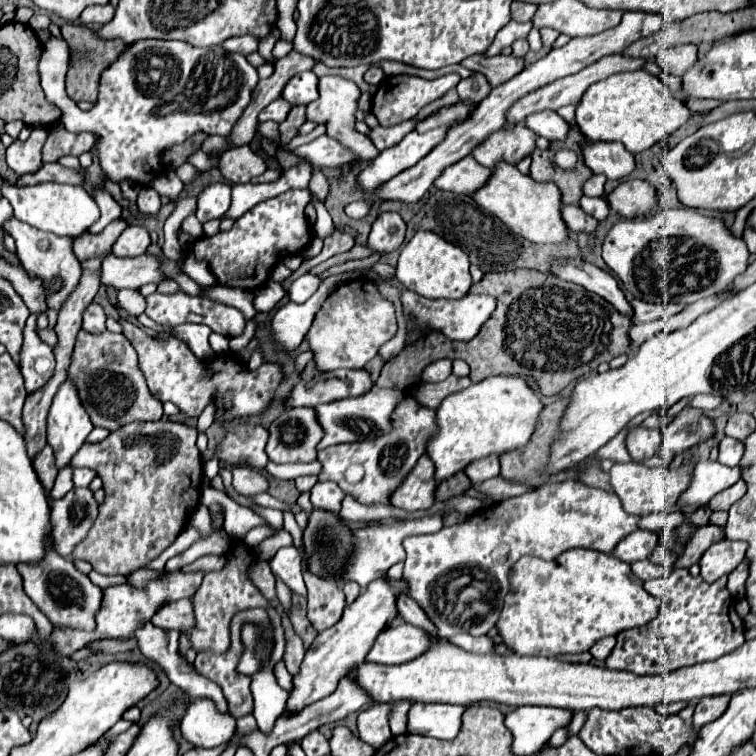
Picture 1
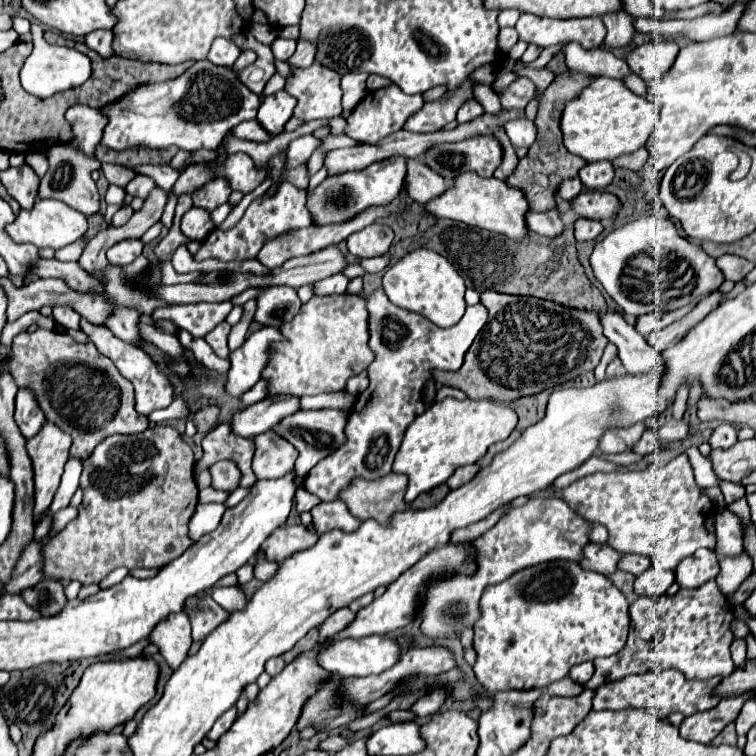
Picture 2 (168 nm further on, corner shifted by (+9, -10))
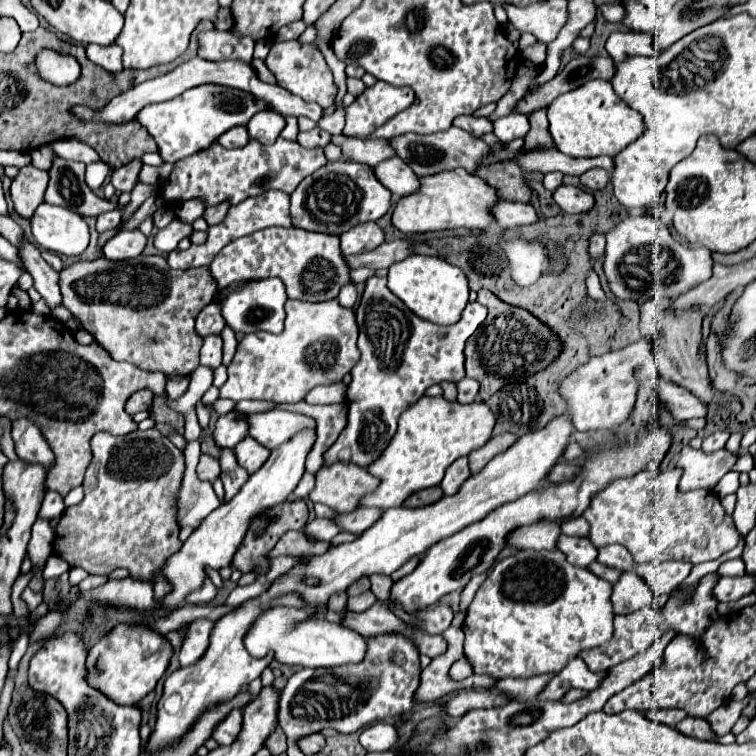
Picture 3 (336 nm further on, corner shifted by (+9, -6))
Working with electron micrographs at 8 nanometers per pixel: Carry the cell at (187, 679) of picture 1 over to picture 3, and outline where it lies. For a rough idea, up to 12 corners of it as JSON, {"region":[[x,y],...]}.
{"region":[[233,710],[213,732],[221,746],[229,746],[241,732],[243,714]]}

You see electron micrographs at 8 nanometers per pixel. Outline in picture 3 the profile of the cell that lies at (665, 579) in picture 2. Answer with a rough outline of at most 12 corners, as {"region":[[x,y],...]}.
{"region":[[623,572],[613,584],[613,612],[629,614],[651,604],[651,592]]}

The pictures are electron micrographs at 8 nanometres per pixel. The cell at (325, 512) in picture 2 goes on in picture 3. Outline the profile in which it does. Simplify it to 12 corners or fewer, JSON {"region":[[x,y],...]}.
{"region":[[357,508],[337,514],[335,522],[345,532],[361,534],[371,528],[383,510]]}

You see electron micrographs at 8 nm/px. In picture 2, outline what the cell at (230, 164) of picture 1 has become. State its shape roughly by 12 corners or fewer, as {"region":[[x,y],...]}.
{"region":[[215,178],[193,194],[193,206],[215,210],[229,200],[227,178]]}

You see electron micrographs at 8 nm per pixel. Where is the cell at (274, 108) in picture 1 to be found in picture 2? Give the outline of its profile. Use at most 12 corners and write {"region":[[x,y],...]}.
{"region":[[255,118],[233,128],[237,138],[267,142],[271,134]]}

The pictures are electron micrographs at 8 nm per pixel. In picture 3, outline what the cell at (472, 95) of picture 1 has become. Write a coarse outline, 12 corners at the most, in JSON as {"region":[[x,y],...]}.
{"region":[[459,116],[453,126],[475,138],[491,132],[487,118]]}

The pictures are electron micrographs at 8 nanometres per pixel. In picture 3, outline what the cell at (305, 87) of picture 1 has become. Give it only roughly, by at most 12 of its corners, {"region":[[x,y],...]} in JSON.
{"region":[[275,110],[259,112],[247,124],[249,138],[273,144],[285,120]]}

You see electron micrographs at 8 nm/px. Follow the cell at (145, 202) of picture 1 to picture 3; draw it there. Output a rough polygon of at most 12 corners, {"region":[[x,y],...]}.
{"region":[[121,212],[99,214],[97,232],[115,228],[121,222]]}

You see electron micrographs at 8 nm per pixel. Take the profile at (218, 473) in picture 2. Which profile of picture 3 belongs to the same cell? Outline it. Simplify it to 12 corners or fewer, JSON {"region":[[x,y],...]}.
{"region":[[201,454],[197,478],[215,482],[221,468],[219,460]]}

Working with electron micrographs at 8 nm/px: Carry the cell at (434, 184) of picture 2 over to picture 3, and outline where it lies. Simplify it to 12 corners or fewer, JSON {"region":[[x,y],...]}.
{"region":[[397,156],[373,166],[373,174],[401,198],[417,190],[419,178]]}

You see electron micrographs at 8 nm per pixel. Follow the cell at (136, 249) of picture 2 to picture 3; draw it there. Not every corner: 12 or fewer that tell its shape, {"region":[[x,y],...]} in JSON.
{"region":[[121,230],[103,252],[107,260],[135,258],[145,248],[141,230]]}

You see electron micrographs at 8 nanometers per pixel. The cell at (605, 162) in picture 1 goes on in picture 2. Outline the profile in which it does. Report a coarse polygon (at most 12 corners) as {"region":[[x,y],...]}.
{"region":[[609,160],[591,162],[579,170],[583,186],[603,190],[615,168]]}

